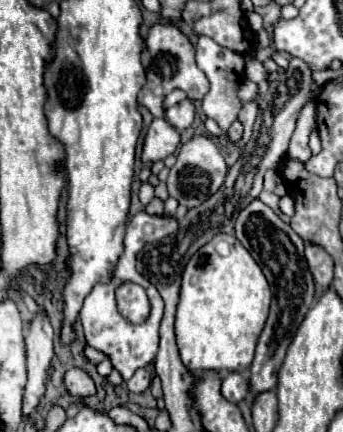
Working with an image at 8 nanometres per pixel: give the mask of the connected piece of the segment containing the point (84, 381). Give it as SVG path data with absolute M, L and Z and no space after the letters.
M69 369L65 373L65 387L67 387L67 391L71 395L81 397L81 399L97 395L97 389L95 389L93 379L85 371L81 371L81 369Z

